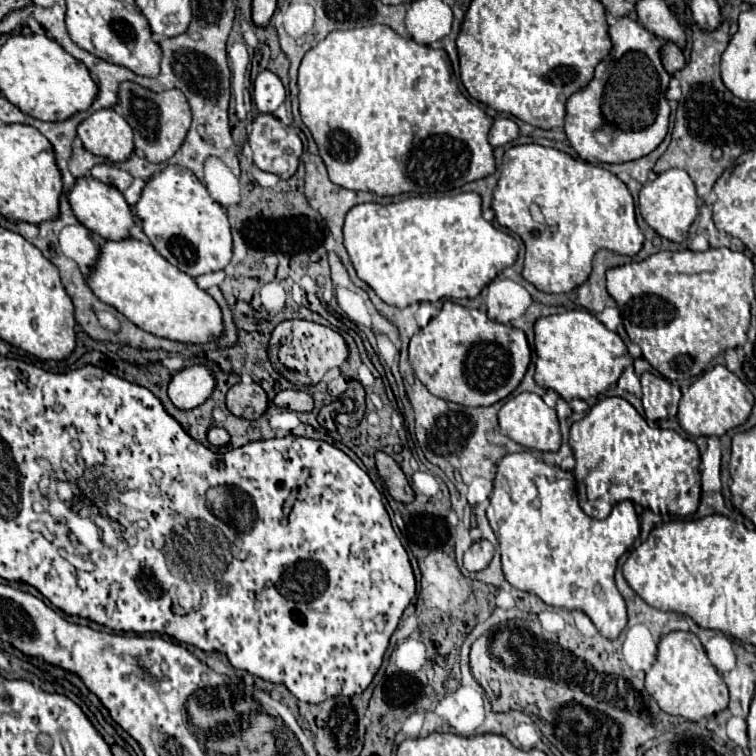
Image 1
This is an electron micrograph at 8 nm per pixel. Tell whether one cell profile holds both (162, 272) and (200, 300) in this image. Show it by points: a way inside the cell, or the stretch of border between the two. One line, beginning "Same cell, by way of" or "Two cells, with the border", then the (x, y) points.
Same cell, by way of (167, 283)

